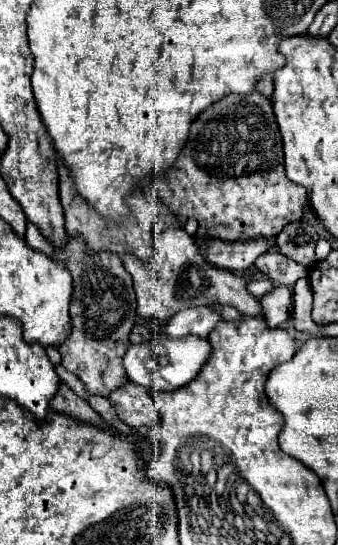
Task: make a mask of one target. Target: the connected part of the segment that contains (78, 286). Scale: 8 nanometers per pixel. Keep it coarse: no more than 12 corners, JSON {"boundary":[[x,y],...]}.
{"boundary":[[26,242],[74,278],[62,366],[90,394],[128,382],[136,294],[118,254]]}

